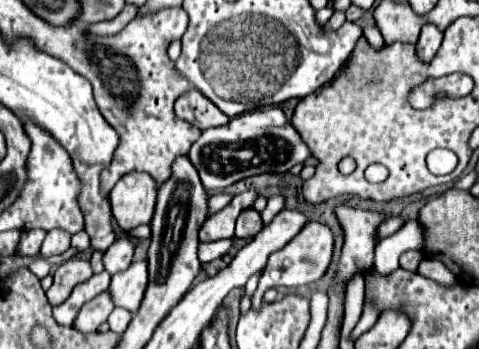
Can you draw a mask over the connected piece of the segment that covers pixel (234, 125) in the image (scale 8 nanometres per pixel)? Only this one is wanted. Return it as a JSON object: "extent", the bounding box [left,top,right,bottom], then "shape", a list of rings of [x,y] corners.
{"extent":[190,108,312,190],"shape":[[[260,108],[232,118],[226,126],[204,130],[190,150],[190,160],[206,190],[226,188],[242,178],[264,172],[288,172],[294,164],[312,156],[294,126],[280,108]]]}

